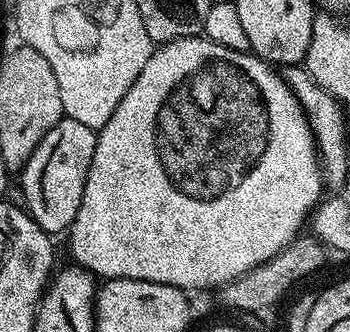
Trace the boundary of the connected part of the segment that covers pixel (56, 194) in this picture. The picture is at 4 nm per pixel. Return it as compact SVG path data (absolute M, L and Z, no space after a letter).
M65 117L34 147L28 162L24 164L24 201L26 211L49 235L63 234L71 230L82 203L82 191L86 187L86 175L94 159L97 130L78 123L78 119Z

